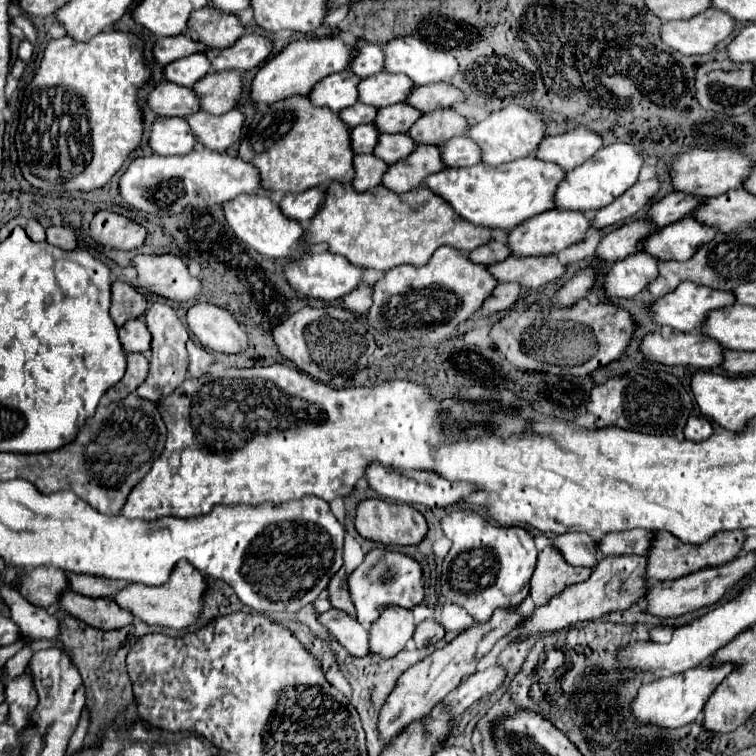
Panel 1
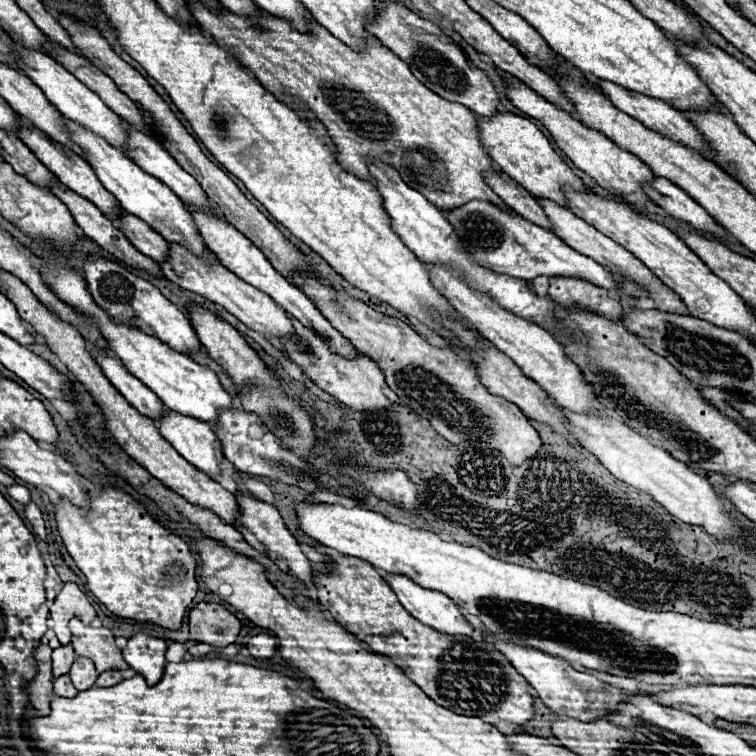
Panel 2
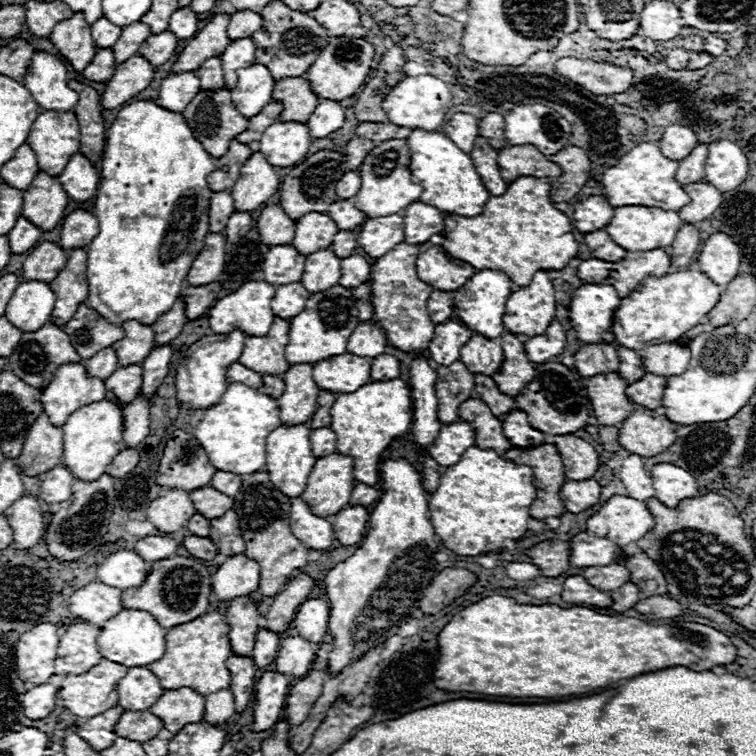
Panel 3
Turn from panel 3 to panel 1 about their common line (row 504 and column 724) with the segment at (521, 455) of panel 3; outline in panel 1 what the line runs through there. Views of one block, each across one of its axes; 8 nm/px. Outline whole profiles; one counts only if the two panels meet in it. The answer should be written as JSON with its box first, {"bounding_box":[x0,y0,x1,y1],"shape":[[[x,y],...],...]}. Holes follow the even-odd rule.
{"bounding_box":[646,530,744,580],"shape":[[[734,530],[734,532],[718,532],[714,534],[708,542],[704,544],[682,544],[680,540],[674,540],[674,536],[668,536],[668,532],[654,532],[650,550],[646,554],[648,564],[646,564],[646,580],[676,580],[682,576],[688,576],[692,572],[698,572],[702,568],[714,568],[714,566],[722,566],[730,560],[736,558],[738,550],[744,544],[744,534],[742,530]]]}

